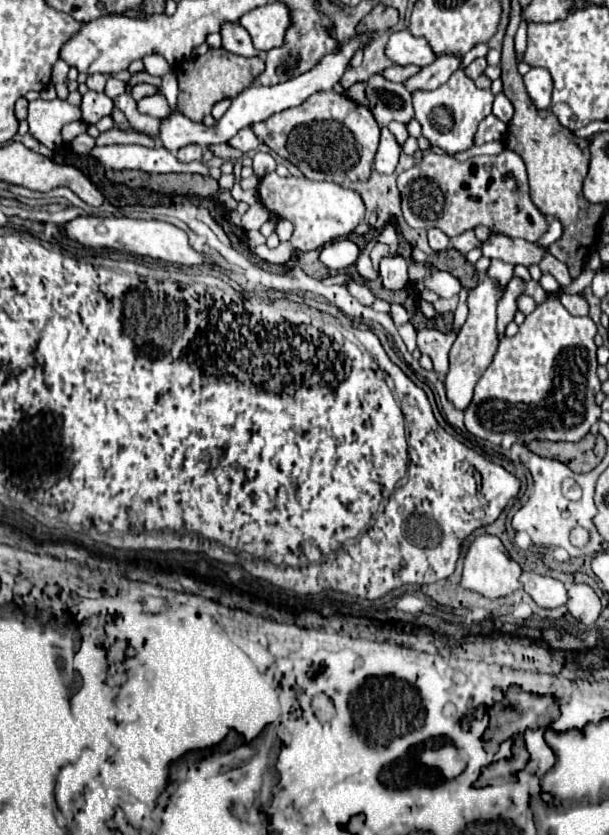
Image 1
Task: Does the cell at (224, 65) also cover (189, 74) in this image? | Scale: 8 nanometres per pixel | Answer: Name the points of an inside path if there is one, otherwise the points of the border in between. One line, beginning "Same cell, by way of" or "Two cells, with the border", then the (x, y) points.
Same cell, by way of (197, 67)

